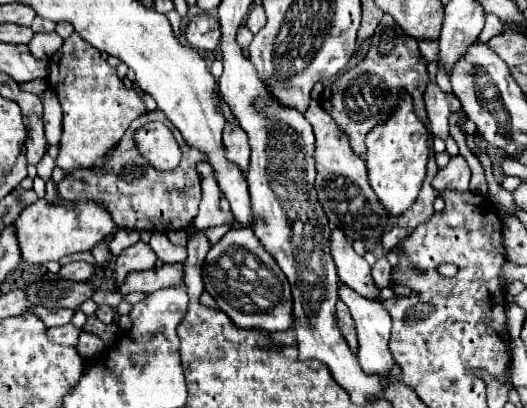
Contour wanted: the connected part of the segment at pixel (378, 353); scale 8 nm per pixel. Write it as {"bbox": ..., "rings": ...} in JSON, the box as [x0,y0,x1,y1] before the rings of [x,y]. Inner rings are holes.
{"bbox":[339,285,397,389],"rings":[[[339,285],[339,299],[351,309],[355,327],[357,327],[357,335],[359,335],[359,363],[363,367],[363,371],[367,375],[375,375],[381,381],[381,387],[387,389],[389,379],[395,375],[397,371],[397,363],[393,361],[393,355],[389,353],[389,333],[391,333],[391,317],[387,313],[387,309],[373,299],[365,299],[361,295],[357,295],[355,291],[351,291],[345,285]]]}

